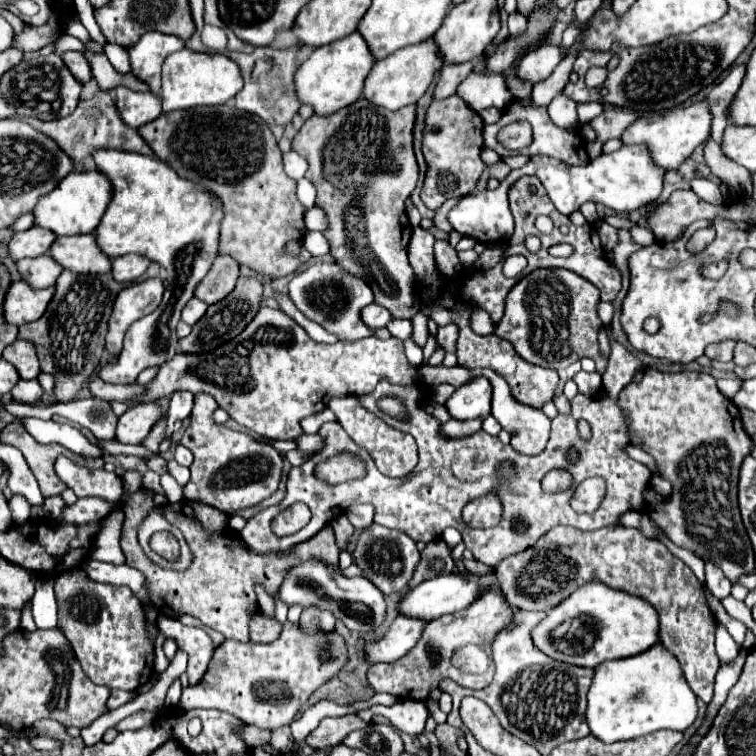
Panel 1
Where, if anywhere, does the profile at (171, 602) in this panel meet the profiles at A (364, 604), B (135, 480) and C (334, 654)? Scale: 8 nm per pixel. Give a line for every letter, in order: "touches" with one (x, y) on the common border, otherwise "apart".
A: touches (305, 560)
B: touches (134, 491)
C: touches (236, 640)

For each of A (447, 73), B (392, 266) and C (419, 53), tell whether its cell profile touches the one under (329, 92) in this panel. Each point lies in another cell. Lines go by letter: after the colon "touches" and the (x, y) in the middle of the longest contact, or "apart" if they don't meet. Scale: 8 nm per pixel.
A: apart
B: touches (337, 110)
C: touches (364, 79)

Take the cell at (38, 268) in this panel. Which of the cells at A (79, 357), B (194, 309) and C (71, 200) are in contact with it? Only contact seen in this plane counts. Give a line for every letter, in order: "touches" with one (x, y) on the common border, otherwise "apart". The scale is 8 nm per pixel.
A: touches (57, 278)
B: apart
C: apart

